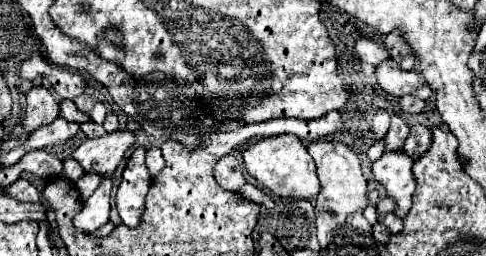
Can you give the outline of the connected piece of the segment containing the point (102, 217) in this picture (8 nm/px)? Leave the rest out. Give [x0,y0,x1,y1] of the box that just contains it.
[73,177,111,233]

